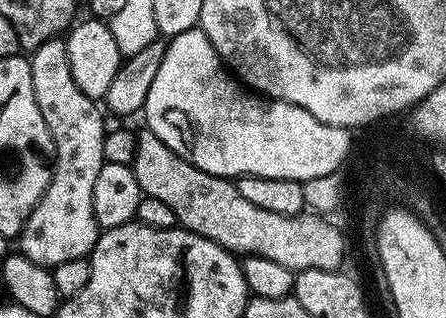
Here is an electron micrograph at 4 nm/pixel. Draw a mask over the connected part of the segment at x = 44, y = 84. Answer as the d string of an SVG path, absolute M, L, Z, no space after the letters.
M61 37L47 39L47 43L32 50L29 66L35 103L39 103L39 115L43 115L51 131L55 156L51 161L53 174L47 191L43 191L35 211L31 211L19 234L19 251L31 263L52 267L68 263L70 259L88 258L97 245L99 226L91 198L95 196L95 179L106 163L103 155L106 114L94 98L79 91Z

